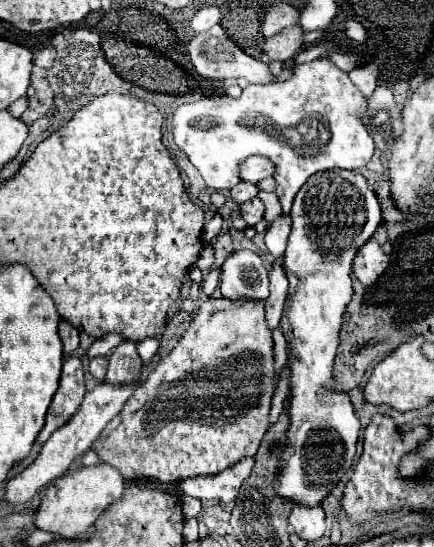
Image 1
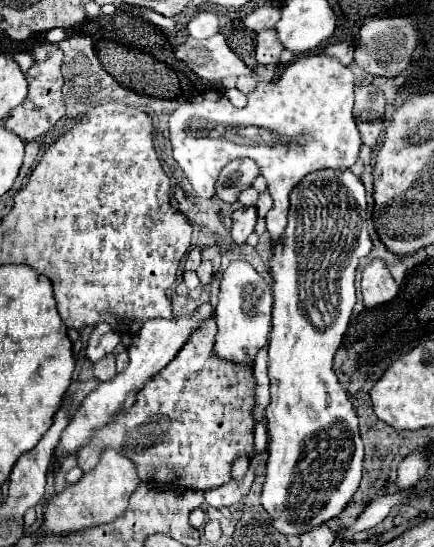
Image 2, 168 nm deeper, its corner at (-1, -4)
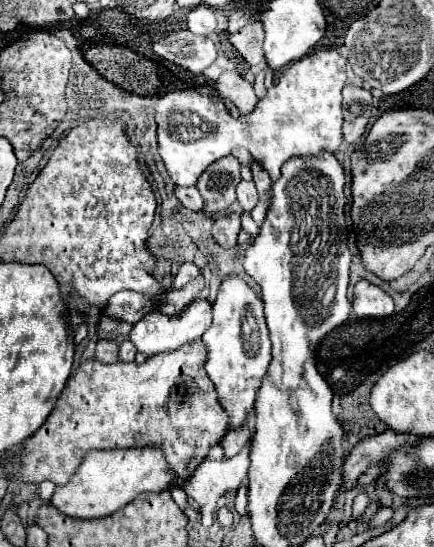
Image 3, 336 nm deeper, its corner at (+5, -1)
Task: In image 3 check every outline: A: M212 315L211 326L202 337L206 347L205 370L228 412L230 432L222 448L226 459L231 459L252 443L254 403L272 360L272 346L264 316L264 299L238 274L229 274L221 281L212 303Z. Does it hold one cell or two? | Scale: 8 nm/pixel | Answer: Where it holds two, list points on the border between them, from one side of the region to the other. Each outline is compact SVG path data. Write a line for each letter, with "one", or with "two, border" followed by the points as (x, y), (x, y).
A: two, border (252, 414), (246, 418), (243, 424), (230, 429)

